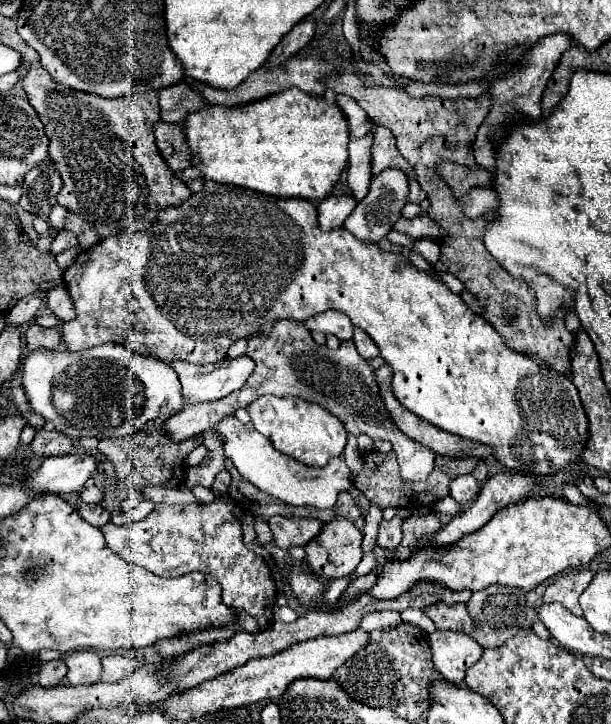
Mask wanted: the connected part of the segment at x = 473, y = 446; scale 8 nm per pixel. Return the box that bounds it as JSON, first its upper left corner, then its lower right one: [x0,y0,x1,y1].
[374,365,492,457]

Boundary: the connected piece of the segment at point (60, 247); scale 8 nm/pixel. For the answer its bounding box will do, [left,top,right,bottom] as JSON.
[52,231,78,255]

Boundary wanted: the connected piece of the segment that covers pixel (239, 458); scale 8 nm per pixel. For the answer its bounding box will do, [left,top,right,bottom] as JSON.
[214,415,352,509]

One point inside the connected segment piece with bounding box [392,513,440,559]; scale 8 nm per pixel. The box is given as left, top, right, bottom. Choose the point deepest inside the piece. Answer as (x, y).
(414, 528)

